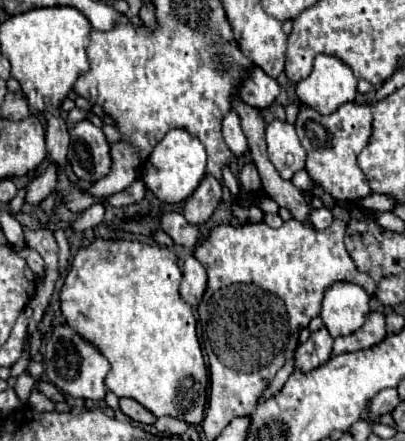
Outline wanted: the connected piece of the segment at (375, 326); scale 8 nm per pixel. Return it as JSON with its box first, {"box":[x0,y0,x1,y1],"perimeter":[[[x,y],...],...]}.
{"box":[331,312,385,356],"perimeter":[[[371,312],[363,328],[359,328],[351,336],[335,338],[331,354],[339,356],[339,354],[355,352],[355,350],[365,350],[383,342],[383,338],[385,338],[385,316],[381,312]]]}

